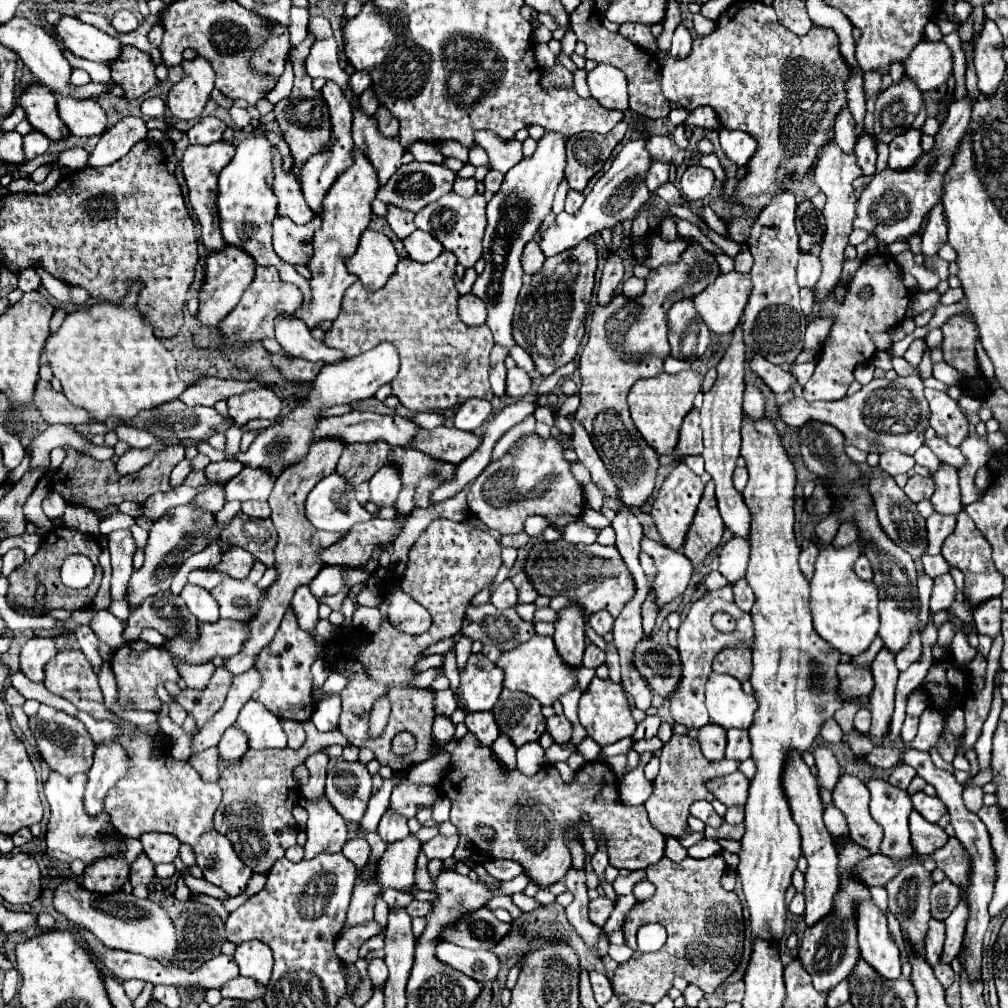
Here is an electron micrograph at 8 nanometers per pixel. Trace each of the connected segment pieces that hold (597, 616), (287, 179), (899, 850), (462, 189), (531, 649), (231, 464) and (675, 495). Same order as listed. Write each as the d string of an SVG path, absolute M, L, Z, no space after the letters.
M599 611L599 613L593 613L591 617L589 617L589 623L591 623L591 627L595 629L595 633L597 635L607 635L611 629L613 629L613 617L611 617L611 613L607 613L607 611Z
M273 147L273 189L279 199L279 215L289 217L297 225L305 225L307 221L313 219L311 207L305 203L303 191L299 189L299 183L295 181L291 171L283 169L281 153L277 147Z
M881 779L867 781L867 787L871 791L871 817L883 827L881 853L893 861L911 857L915 851L911 847L909 831L909 793L895 789L891 783Z
M457 177L453 191L459 193L459 195L463 195L463 197L471 197L477 191L477 183L475 183L475 179L459 179Z
M537 633L529 641L513 647L511 651L501 653L501 657L495 661L495 665L499 669L503 669L503 673L505 673L505 677L503 677L505 689L529 693L541 705L553 705L563 693L571 691L577 681L577 671L571 671L571 669L567 669L567 665L563 665L561 657L557 655L553 639L545 637L545 635L537 635Z
M221 461L221 463L211 463L205 469L205 475L213 481L231 481L233 477L237 477L241 473L245 465L239 461Z
M679 463L671 473L669 477L663 481L663 487L659 489L653 505L651 505L651 517L653 517L653 523L659 531L659 537L661 537L661 543L667 545L669 549L681 549L683 543L685 543L685 537L687 537L687 531L691 527L691 521L693 521L693 515L695 515L695 509L697 509L697 503L703 495L703 483L701 483L701 477L695 475L685 463Z

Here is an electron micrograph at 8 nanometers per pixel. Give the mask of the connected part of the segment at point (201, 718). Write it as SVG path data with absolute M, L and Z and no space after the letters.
M217 667L209 679L209 685L203 691L183 689L179 695L173 695L173 701L181 703L185 707L185 711L195 717L197 727L201 729L205 725L205 721L221 709L221 705L227 697L227 689L231 685L231 677L233 675L225 667Z

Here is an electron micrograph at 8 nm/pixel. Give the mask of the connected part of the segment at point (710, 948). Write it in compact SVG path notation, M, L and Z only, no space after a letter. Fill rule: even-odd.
M711 855L707 859L685 857L679 863L663 857L645 869L647 879L655 885L655 895L647 901L639 901L625 915L623 935L625 943L633 949L633 957L621 963L611 979L615 995L655 1005L673 987L675 977L683 977L705 993L713 993L737 969L745 939L743 915L737 895L719 885L725 869L727 863L721 855ZM647 923L661 923L667 929L667 943L657 953L641 953L637 947L637 929Z

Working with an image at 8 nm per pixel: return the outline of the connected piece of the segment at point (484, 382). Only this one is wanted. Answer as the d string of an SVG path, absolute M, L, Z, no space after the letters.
M443 251L437 259L429 263L417 263L413 259L401 259L397 265L397 273L389 277L387 285L379 291L367 291L359 281L355 281L343 299L343 309L333 323L333 329L327 331L325 343L343 351L347 357L355 357L373 349L375 345L389 341L399 349L401 369L397 377L391 381L393 395L399 397L401 405L409 411L431 411L441 413L447 409L455 409L463 405L471 397L491 401L493 389L489 385L489 353L493 349L493 335L487 325L467 327L457 315L457 299L459 291L455 289L455 265L457 259L451 251Z

